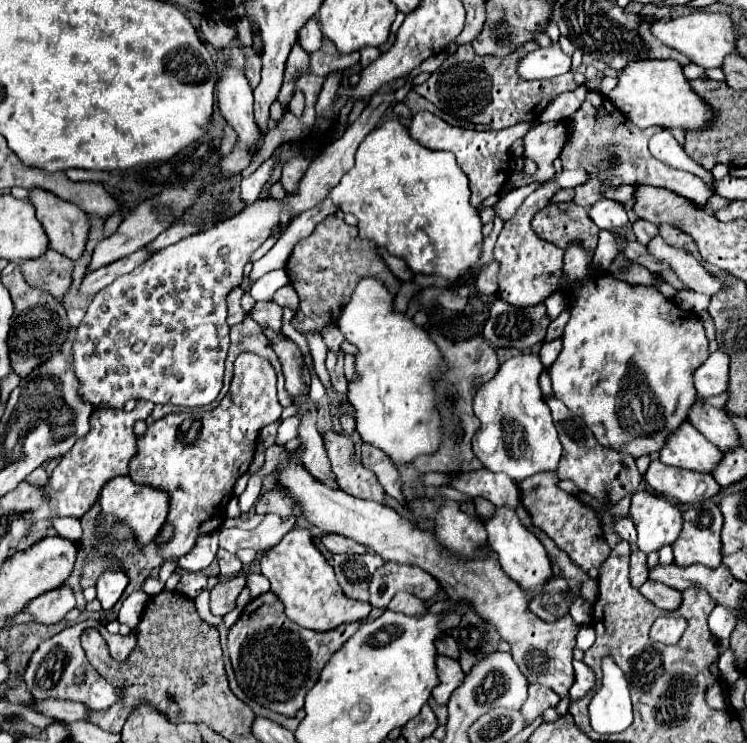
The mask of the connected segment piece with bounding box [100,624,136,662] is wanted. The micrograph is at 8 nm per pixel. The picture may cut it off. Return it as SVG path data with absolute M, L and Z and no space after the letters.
M100 624L100 634L104 636L104 640L106 640L108 648L110 648L110 656L114 660L118 660L118 662L126 662L128 656L130 656L130 652L132 652L132 648L136 646L136 636L134 636L136 632L130 630L130 634L126 634L126 636L122 636L122 634L110 634L106 630L106 626Z

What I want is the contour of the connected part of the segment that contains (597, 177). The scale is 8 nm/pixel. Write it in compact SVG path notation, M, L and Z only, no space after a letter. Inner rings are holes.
M588 90L582 106L568 118L568 140L560 152L562 168L564 170L576 170L584 168L588 172L588 180L580 186L576 186L574 202L582 208L592 208L598 200L604 198L604 188L608 186L620 186L620 184L650 184L650 186L662 186L672 192L678 192L680 196L686 196L688 200L694 200L698 206L706 206L708 196L712 194L710 188L694 174L670 168L656 160L648 150L648 140L656 132L664 132L666 128L634 128L630 120L624 118L624 114L612 106L612 102L594 90Z

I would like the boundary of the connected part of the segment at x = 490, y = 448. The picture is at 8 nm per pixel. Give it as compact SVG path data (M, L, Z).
M518 354L500 364L498 374L478 388L472 404L480 420L480 428L472 438L474 454L488 470L504 472L518 482L538 472L554 472L562 454L550 408L538 384L542 372L544 364L538 354Z

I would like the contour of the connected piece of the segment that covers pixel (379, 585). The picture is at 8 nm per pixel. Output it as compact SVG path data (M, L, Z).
M384 562L372 576L370 604L374 608L386 608L400 590L410 592L422 600L432 600L440 592L440 584L422 568Z

